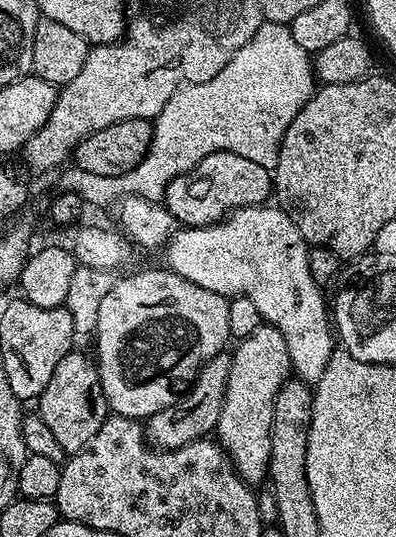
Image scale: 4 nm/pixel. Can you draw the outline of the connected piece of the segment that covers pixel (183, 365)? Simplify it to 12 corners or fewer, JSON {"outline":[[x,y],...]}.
{"outline":[[165,268],[100,303],[107,407],[148,420],[227,349],[227,295]]}

